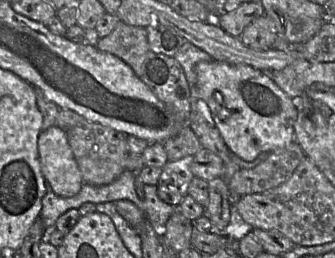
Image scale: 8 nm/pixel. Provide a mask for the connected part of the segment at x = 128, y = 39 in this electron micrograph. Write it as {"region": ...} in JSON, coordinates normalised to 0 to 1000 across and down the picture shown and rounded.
{"region":[[[358,78],[325,136],[296,147],[287,186],[364,229],[421,302],[427,244],[448,194],[430,105],[397,101]]]}

